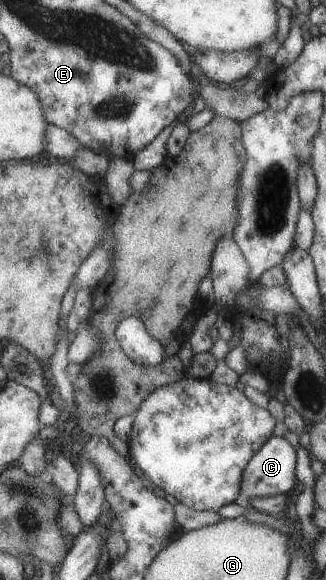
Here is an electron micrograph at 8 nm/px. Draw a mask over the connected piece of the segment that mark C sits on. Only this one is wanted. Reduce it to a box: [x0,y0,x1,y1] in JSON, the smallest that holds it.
[235,436,295,506]

